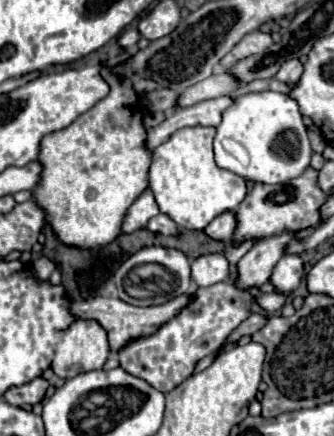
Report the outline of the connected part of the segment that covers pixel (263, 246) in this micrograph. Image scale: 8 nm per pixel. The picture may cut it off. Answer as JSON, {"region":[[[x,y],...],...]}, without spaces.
{"region":[[[286,232],[282,236],[270,236],[262,238],[246,256],[240,258],[236,270],[238,276],[234,280],[234,286],[240,290],[260,288],[264,282],[268,282],[274,264],[284,254],[284,244],[290,242],[294,234]]]}

